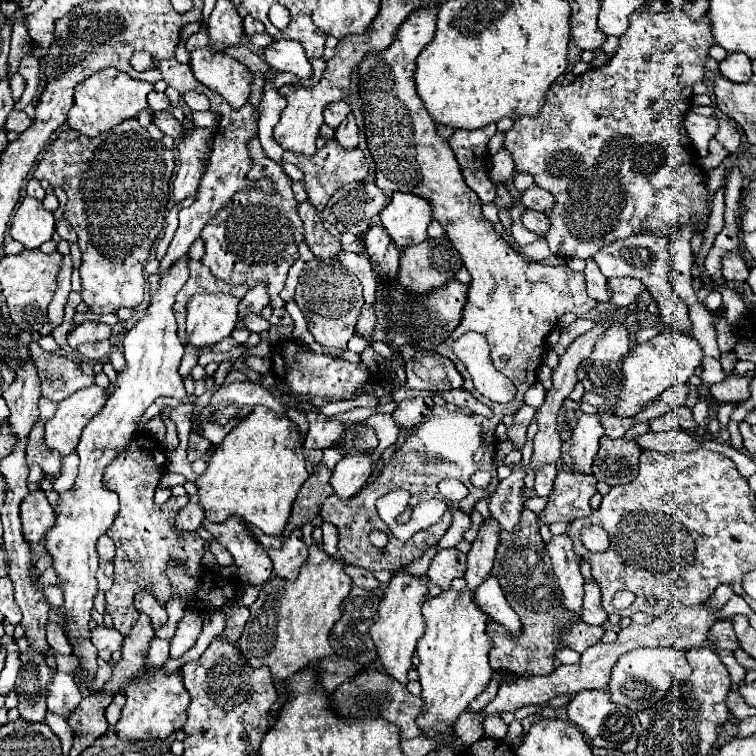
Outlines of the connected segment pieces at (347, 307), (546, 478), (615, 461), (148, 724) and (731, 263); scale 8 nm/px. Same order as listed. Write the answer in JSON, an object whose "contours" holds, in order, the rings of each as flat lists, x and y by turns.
{"contours":[[[309,260,305,270,299,276,299,284,295,288,295,302,303,312,309,332,323,346,327,356,341,358,339,352,347,350,347,342,355,334,355,322,363,306,361,282,355,274,347,272,337,260]],[[545,464,543,468,537,470,537,474,535,474,535,492,537,492,537,496,547,498,551,494,555,476,557,476,557,466,555,464]],[[601,436,601,448,599,448,599,454,595,456,593,460,593,474,599,482,607,482,609,486,617,486,617,484,629,484,635,480,637,472,639,472,639,454,641,454,641,448,627,440,627,438,607,438,607,436]],[[161,668,147,672,143,678,131,680,129,688,125,690,127,704,123,708,121,720,115,726,117,736,129,742,137,740,165,740,175,730,181,730,187,722,187,706,189,706,189,694,183,686,181,672,163,674]],[[727,252,723,256,723,276,727,280,737,280,737,282,747,282,749,268,745,260,737,252]]]}

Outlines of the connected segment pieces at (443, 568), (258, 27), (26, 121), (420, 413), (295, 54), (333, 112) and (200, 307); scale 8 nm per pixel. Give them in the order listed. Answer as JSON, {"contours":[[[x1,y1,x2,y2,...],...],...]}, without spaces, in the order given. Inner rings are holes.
{"contours":[[[447,548,435,554,427,576,431,578,431,582,439,584,443,590,447,590,451,586,453,578,461,578,465,574,467,568,467,558,463,552,459,552,457,548]],[[250,15,244,17,243,20,244,33,249,36,254,33,262,33,265,30,264,24]],[[11,110,11,114,7,116,7,124,5,124,5,128,7,130,13,130,13,132,23,132,27,126,31,126,31,118,21,110]],[[417,396,417,398,409,398,397,404,397,410,391,414,397,422,399,428,411,430,413,426,417,426,419,422,423,422,433,410,433,398,429,396]],[[279,40,265,48,265,62,279,72,291,72,301,80,311,78,313,70,303,52,303,46,295,40]],[[335,102,335,104,329,104,327,108,325,108,325,124,327,126,331,126,331,128,337,128,347,116,349,116,349,112,351,112,351,108,349,108,349,104,345,104,345,102]],[[197,294,187,304,187,340,193,348,221,342,239,320,239,298,231,294]]]}

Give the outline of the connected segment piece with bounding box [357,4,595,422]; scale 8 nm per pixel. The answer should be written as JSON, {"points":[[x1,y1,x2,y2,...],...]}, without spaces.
{"points":[[427,4,423,8,417,8,395,32,395,38,391,46,387,46,383,52,369,54,363,62,357,66,359,74,359,96,363,100,361,112,363,112,363,130,367,138,367,148,375,162,375,184,385,192,409,192,415,196,425,198,431,204,431,216,443,226,447,238,457,248,457,252,463,258,465,268,471,272,471,284,469,284,469,298,463,310,463,320,459,328,451,334,449,340,437,346,437,352,451,358,461,374,463,364,453,354,451,344,455,338,459,338,465,332,479,332,487,338,491,348,491,360,495,368,509,376,509,380,517,386,517,394,509,404,497,404,497,402,485,402,495,412,495,420,499,422,507,414,515,414,523,404,523,394,527,388,531,388,537,382,537,368,543,362,543,352,547,348,547,334,555,326,559,314,573,312,577,316,585,316,589,310,593,310,595,300,591,300,585,292,585,280,581,272,573,272,567,266,543,266,539,262,529,262,521,258,495,230,489,220,481,214,481,202,479,196,465,184,459,164,449,148,449,144,437,134,437,126,433,118,427,114,425,104,417,96,413,74,415,74,415,60,419,52,427,46,427,42,433,40,435,28,437,28,437,12,439,4]]}

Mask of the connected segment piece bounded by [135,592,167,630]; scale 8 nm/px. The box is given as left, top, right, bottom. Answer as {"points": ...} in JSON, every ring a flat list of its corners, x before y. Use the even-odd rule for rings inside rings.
{"points":[[139,592,135,596,135,610,147,614,151,618,151,624,155,624,155,630,167,622,165,608,155,600,155,596,151,596,151,592]]}

